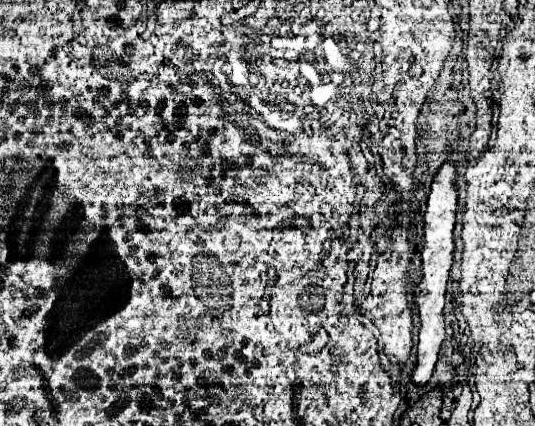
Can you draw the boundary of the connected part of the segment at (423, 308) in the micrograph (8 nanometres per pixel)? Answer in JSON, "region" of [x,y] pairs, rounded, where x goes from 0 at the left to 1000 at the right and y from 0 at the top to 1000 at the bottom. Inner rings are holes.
{"region":[[[834,373],[807,425],[800,458],[800,491],[793,500],[793,585],[789,585],[789,660],[778,669],[774,707],[785,735],[785,800],[781,800],[781,852],[770,876],[778,904],[800,899],[819,843],[819,824],[830,800],[830,692],[841,655],[841,627],[849,617],[849,523],[856,495],[856,439],[852,439],[852,383]]]}

